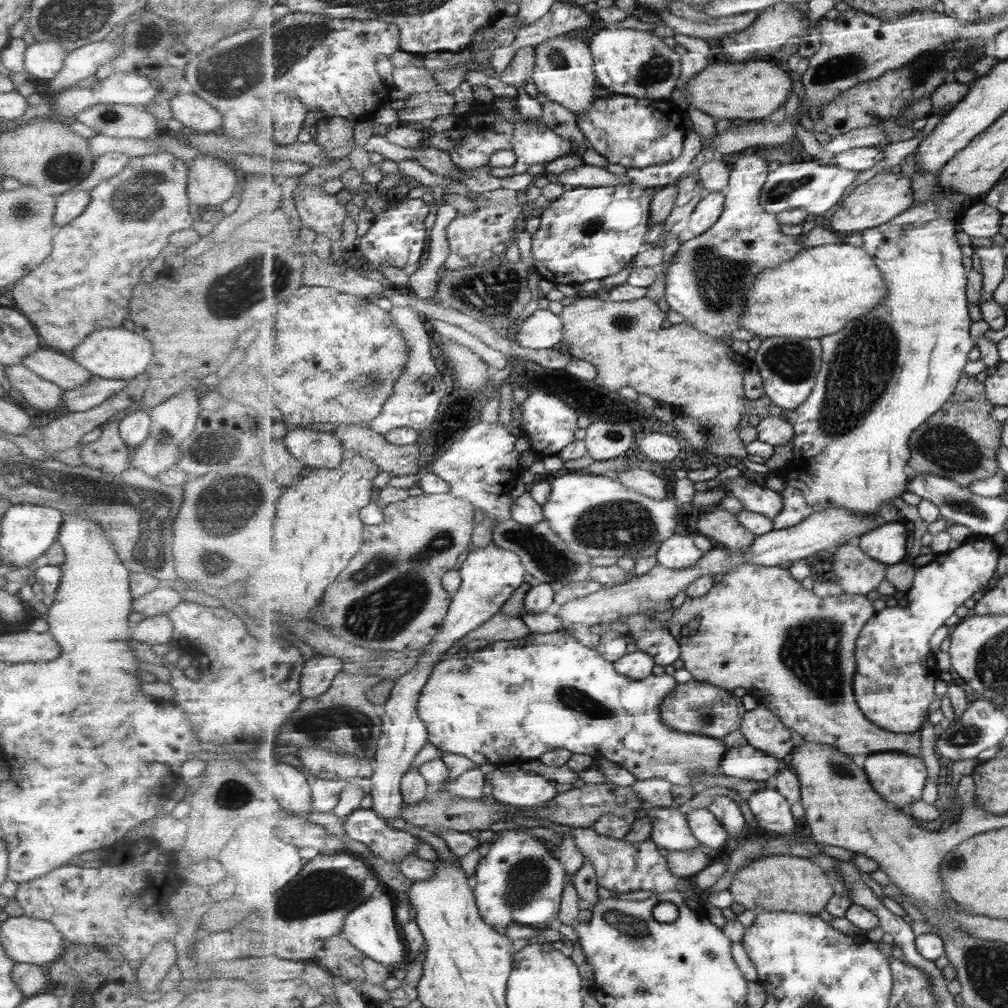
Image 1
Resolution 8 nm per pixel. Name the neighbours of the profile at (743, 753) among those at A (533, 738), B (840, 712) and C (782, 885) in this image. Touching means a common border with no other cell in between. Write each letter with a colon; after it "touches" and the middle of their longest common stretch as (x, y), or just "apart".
A: touches (723, 759)
B: apart
C: apart

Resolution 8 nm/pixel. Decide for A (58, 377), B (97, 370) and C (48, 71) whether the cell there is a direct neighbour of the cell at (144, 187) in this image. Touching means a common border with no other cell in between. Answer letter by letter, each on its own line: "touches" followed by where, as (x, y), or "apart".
A: touches (52, 349)
B: touches (93, 331)
C: apart

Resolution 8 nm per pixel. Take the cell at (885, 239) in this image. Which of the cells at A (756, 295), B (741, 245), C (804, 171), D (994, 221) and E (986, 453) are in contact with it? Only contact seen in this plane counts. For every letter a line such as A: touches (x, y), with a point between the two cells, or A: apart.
A: touches (874, 308)
B: apart
C: apart
D: touches (963, 213)
E: touches (925, 422)

